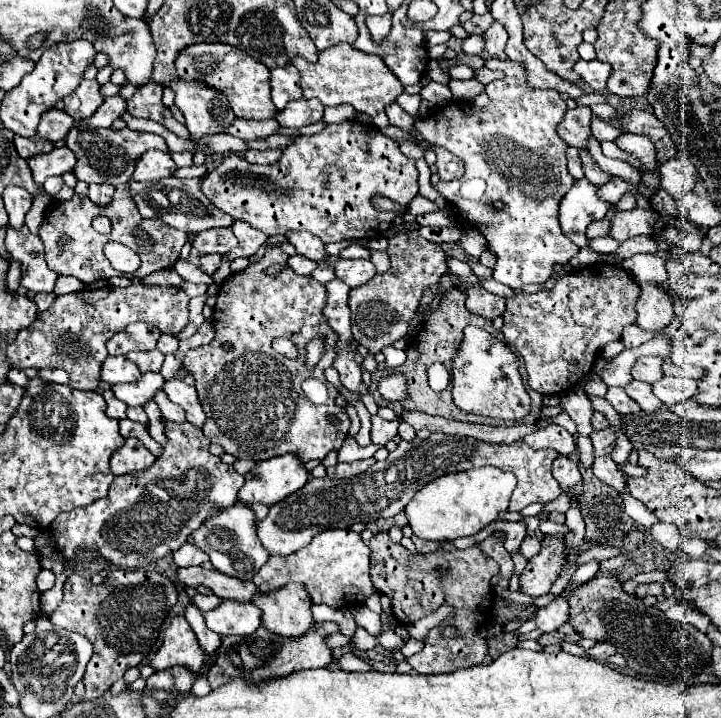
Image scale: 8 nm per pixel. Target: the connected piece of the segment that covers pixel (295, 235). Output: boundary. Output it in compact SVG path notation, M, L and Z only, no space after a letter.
M289 232L285 236L295 246L297 254L301 254L309 260L315 260L315 262L323 262L327 258L325 244L317 236L309 234L309 232Z

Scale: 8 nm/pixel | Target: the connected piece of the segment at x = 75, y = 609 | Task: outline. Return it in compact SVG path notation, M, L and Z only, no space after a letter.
M117 568L109 572L105 582L99 586L95 586L91 580L85 580L83 576L69 576L65 580L63 602L49 616L49 620L55 626L79 632L87 636L89 642L93 642L93 656L83 676L85 700L103 696L115 680L147 658L153 644L157 642L159 628L175 602L175 586L169 578L157 572Z

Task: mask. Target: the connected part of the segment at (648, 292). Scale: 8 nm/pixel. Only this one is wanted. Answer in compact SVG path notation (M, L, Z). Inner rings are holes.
M643 286L641 288L641 296L637 302L637 320L635 324L641 330L649 330L649 332L657 332L661 328L665 328L675 312L673 312L673 304L669 302L667 294L657 288L657 286Z

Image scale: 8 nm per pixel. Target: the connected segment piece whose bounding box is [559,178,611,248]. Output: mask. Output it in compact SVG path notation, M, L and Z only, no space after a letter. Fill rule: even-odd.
M581 178L565 194L559 206L559 222L563 234L579 248L587 246L585 228L593 220L603 220L611 206L597 198L597 186L587 178Z

